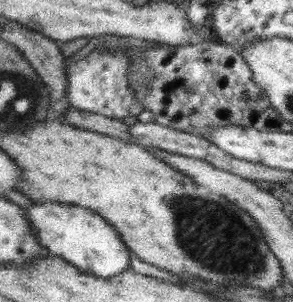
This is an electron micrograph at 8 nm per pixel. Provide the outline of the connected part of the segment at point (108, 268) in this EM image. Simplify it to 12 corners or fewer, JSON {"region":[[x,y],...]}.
{"region":[[72,203],[25,208],[40,244],[102,278],[130,268],[107,219]]}

